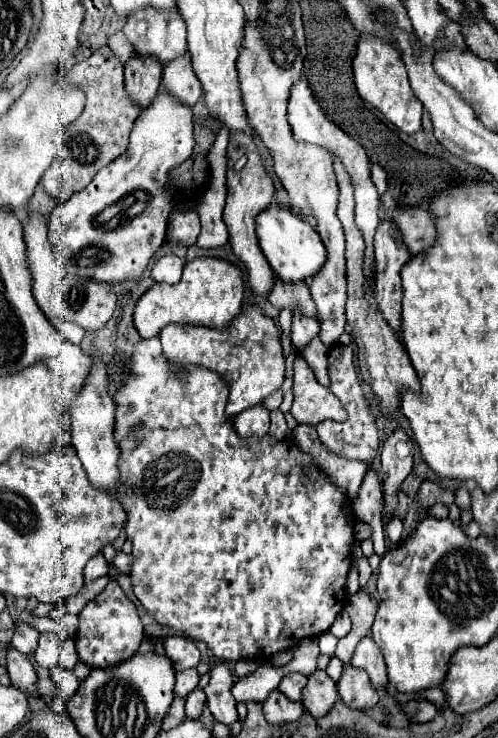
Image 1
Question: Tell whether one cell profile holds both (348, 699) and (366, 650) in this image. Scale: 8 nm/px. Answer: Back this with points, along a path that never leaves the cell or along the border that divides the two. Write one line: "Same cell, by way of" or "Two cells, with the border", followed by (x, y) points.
Two cells, with the border (350, 664), (355, 669), (360, 669), (368, 673), (371, 685), (378, 691), (378, 694), (380, 696)

